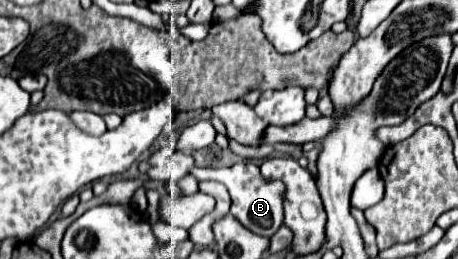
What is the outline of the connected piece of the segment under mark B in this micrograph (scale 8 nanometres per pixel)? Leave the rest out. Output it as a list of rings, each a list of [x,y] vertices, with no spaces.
[[[237,163],[237,165],[225,167],[225,169],[195,167],[191,171],[191,175],[195,175],[199,181],[213,179],[213,181],[223,183],[231,193],[231,213],[239,219],[241,225],[245,225],[255,235],[273,237],[277,233],[277,229],[283,225],[285,185],[281,185],[281,181],[267,181],[265,177],[261,177],[259,165],[255,165],[255,163]]]

